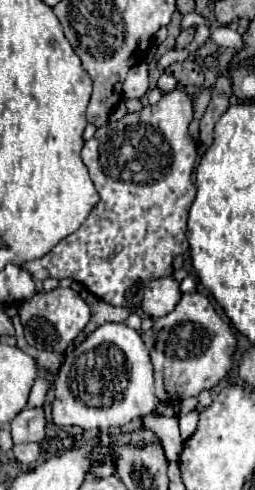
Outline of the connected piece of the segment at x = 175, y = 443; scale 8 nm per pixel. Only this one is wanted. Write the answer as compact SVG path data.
M150 412L150 416L142 418L142 428L152 430L162 440L168 462L178 460L180 450L184 446L184 440L180 438L176 416L164 416L164 414L158 414L158 412Z

